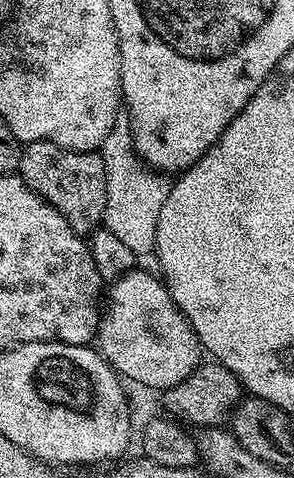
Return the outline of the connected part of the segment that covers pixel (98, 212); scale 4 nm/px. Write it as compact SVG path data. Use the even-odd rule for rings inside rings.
M29 142L22 147L19 159L18 173L25 176L25 181L36 194L47 199L50 206L55 206L57 212L63 210L87 210L87 222L94 222L98 227L103 220L103 209L105 208L105 172L103 171L103 155L99 152L89 150L62 150L52 142ZM75 182L99 182L99 194L91 198L91 194L83 194L83 186L75 186Z

